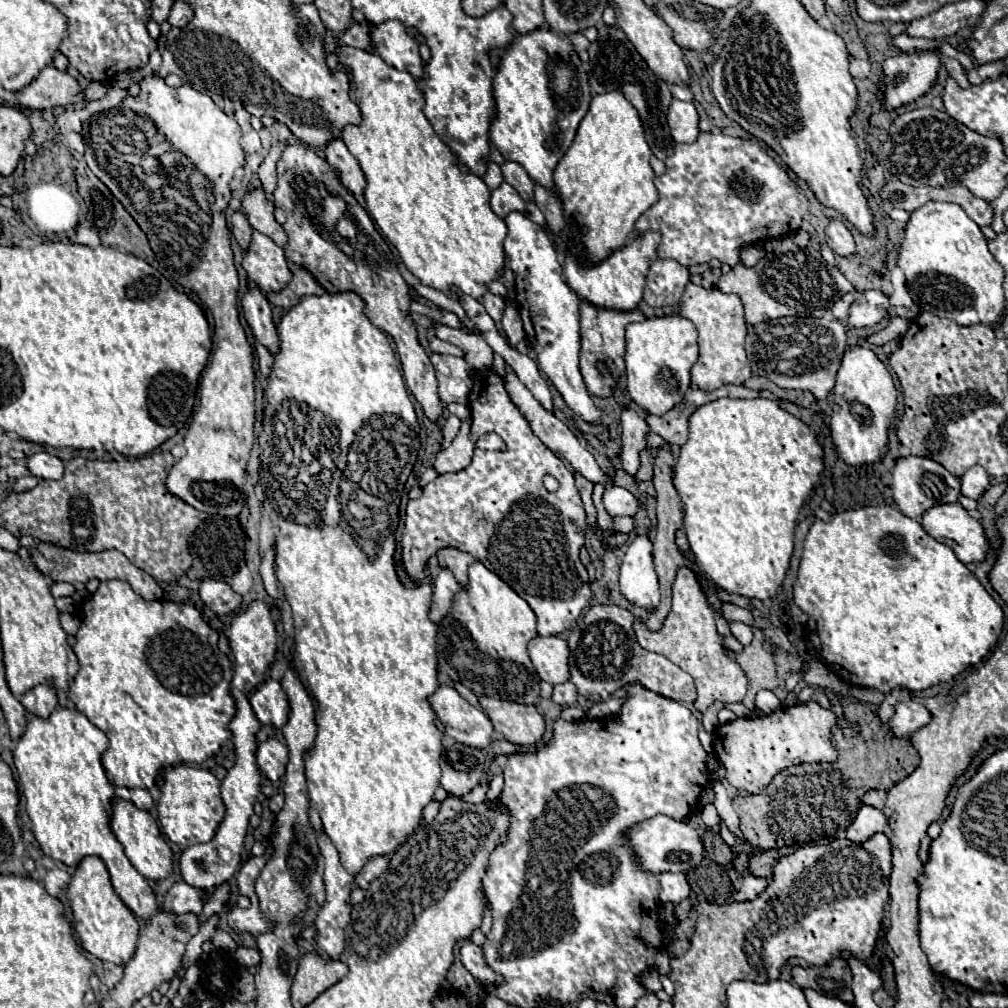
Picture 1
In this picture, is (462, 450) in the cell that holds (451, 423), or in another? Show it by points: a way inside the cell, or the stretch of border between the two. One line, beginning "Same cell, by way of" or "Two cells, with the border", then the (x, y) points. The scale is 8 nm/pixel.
Two cells, with the border (441, 449), (446, 449), (452, 443), (452, 440), (454, 440), (454, 438), (458, 435), (461, 426), (461, 421)

